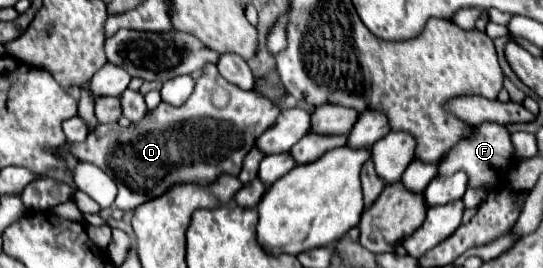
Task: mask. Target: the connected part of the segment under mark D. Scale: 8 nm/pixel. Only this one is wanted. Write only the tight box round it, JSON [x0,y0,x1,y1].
[71,64,279,210]

